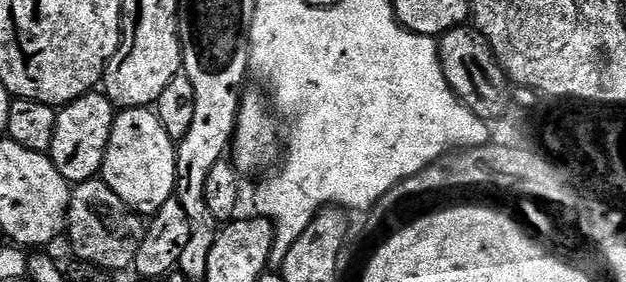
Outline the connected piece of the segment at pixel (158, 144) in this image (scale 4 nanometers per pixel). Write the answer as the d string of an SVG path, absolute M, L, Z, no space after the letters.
M146 107L120 110L109 137L101 178L128 209L140 217L153 217L175 194L176 146L176 140L165 133L165 125L161 125L154 110Z

